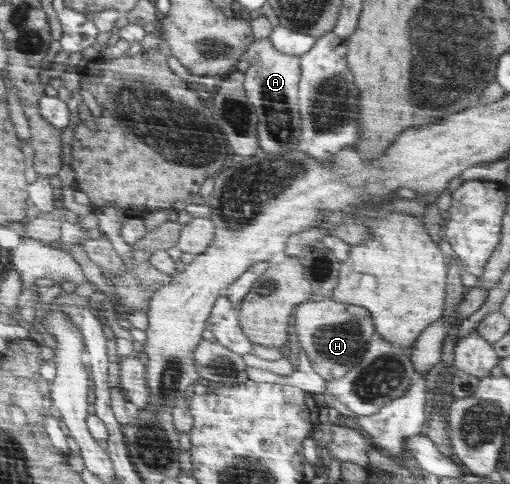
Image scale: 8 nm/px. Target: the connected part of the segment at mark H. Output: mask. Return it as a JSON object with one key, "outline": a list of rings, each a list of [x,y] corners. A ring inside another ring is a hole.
{"outline":[[[330,297],[306,301],[296,309],[294,317],[293,341],[305,351],[313,370],[327,382],[340,379],[347,371],[355,368],[369,349],[371,339],[378,333],[373,323],[373,316],[360,305],[335,301]]]}

